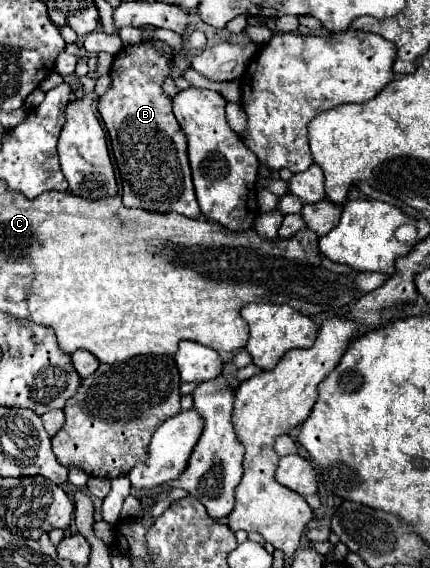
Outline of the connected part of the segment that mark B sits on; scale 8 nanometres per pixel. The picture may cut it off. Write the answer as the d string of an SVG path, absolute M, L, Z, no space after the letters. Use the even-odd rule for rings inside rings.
M142 42L138 46L124 48L112 64L110 78L112 78L112 88L98 98L98 112L108 128L110 142L112 142L112 152L122 176L122 202L128 208L142 208L148 212L178 212L188 218L198 218L200 216L200 206L194 196L194 186L190 178L190 166L188 166L188 156L186 156L186 136L180 130L174 112L172 112L172 102L168 96L162 92L162 82L168 78L172 68L172 62L168 56L162 56L152 42Z

